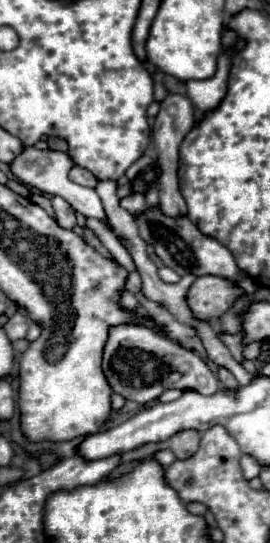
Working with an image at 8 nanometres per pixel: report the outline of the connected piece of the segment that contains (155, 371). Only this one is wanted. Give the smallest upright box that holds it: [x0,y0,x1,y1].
[102,324,220,404]

